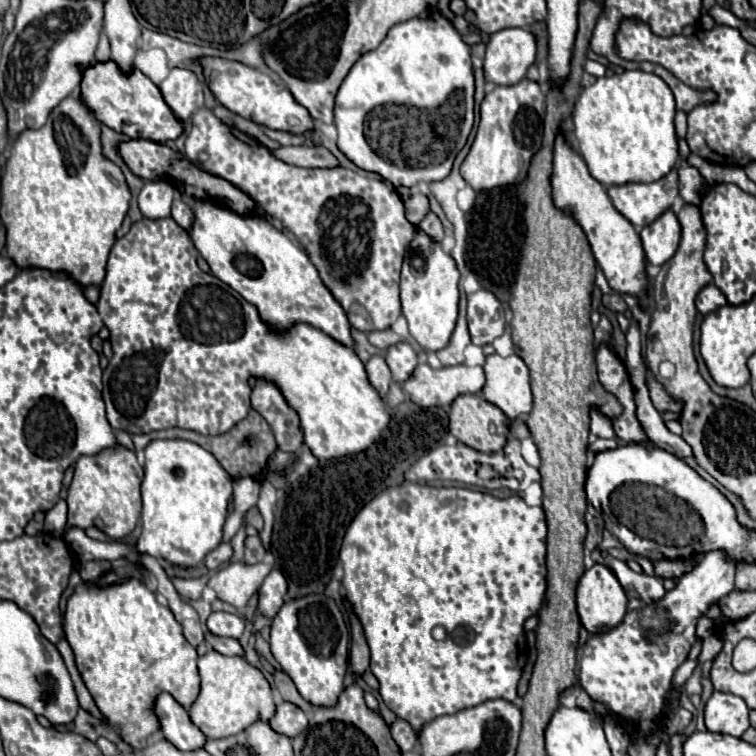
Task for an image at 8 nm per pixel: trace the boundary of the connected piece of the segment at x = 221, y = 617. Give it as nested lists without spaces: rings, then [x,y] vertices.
[[[212,612],[206,620],[206,628],[214,636],[226,636],[238,640],[244,632],[244,620],[230,612]]]

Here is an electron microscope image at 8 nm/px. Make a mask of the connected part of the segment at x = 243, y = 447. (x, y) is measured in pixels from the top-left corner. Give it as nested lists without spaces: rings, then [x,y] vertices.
[[[254,410],[248,412],[248,416],[238,422],[230,432],[220,434],[220,436],[204,436],[192,430],[182,430],[182,428],[166,428],[160,432],[150,432],[150,434],[134,434],[134,448],[136,452],[142,452],[152,440],[156,438],[182,438],[182,440],[190,440],[196,442],[198,446],[202,446],[204,450],[208,450],[220,464],[222,468],[232,476],[232,478],[242,478],[242,476],[252,476],[256,480],[264,478],[264,468],[266,468],[266,460],[268,456],[276,450],[276,440],[274,434],[270,430],[270,426],[266,424],[266,420],[262,420],[262,416]]]

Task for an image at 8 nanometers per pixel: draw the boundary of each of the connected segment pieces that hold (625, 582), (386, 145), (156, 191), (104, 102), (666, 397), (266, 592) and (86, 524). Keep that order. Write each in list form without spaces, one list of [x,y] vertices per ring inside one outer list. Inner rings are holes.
[[[602,552],[602,554],[604,554],[604,564],[608,564],[616,572],[616,576],[628,596],[640,598],[640,600],[644,600],[644,604],[654,604],[656,600],[660,600],[664,596],[666,590],[664,590],[660,578],[648,576],[648,574],[636,574],[628,568],[626,562],[612,558],[608,552]]]
[[[438,10],[392,26],[380,46],[362,54],[344,78],[336,94],[334,124],[338,130],[338,148],[344,156],[358,168],[380,174],[396,188],[444,180],[474,124],[474,72],[470,46]]]
[[[168,180],[146,182],[138,194],[138,206],[144,218],[160,220],[170,216],[170,206],[176,190]]]
[[[112,60],[96,64],[84,72],[82,100],[102,124],[134,140],[144,138],[164,144],[168,140],[176,140],[186,130],[186,122],[178,120],[174,112],[170,112],[170,106],[162,100],[160,88],[148,76],[144,76],[140,70],[134,70],[126,76]]]
[[[646,378],[648,382],[648,392],[650,392],[650,398],[652,398],[652,404],[658,412],[682,412],[682,402],[680,400],[674,400],[664,388],[662,384],[658,384],[656,378]]]
[[[272,570],[260,586],[258,610],[264,616],[276,616],[278,608],[282,608],[282,604],[284,604],[286,590],[288,590],[288,584],[286,584],[286,578],[282,576],[282,572]]]
[[[122,444],[104,448],[94,456],[80,456],[74,470],[74,480],[68,488],[68,526],[90,528],[98,526],[110,538],[128,536],[140,518],[142,498],[140,484],[144,468],[138,464],[134,450]]]

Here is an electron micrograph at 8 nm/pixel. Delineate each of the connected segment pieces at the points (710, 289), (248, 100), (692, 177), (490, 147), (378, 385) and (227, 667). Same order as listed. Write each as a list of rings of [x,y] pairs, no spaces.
[[[706,284],[700,292],[698,292],[698,298],[696,298],[696,308],[700,314],[710,314],[722,306],[726,306],[726,298],[724,294],[714,286],[714,284]]]
[[[204,58],[202,66],[210,90],[228,110],[272,130],[284,130],[292,134],[310,134],[314,130],[314,122],[308,110],[294,100],[290,90],[278,86],[268,74],[224,58]]]
[[[686,160],[678,166],[680,176],[680,196],[686,204],[700,204],[700,190],[702,190],[702,176],[696,168],[688,166]]]
[[[526,78],[514,86],[496,86],[490,94],[486,94],[480,106],[480,124],[476,138],[466,160],[460,166],[462,178],[476,192],[514,186],[518,184],[518,180],[522,180],[522,176],[526,176],[526,168],[530,166],[532,156],[542,148],[542,120],[546,116],[544,102],[546,98],[540,86]]]
[[[380,354],[372,356],[366,362],[366,372],[368,372],[370,384],[380,392],[380,396],[386,396],[390,382],[392,382],[392,376],[390,376],[390,368],[388,368],[384,356],[380,356]]]
[[[208,650],[202,658],[198,658],[198,674],[200,674],[200,692],[188,714],[190,720],[208,736],[208,738],[226,738],[230,734],[238,734],[248,728],[258,718],[270,720],[274,716],[274,698],[270,684],[262,676],[262,672],[250,666],[240,656],[222,656],[216,650]]]

